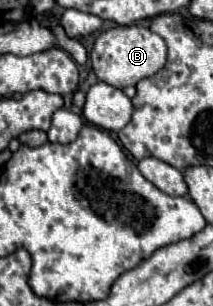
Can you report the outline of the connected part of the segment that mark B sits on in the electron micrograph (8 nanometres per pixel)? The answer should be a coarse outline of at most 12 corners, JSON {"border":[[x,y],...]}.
{"border":[[141,25],[101,31],[97,79],[117,89],[155,75],[165,41]]}

